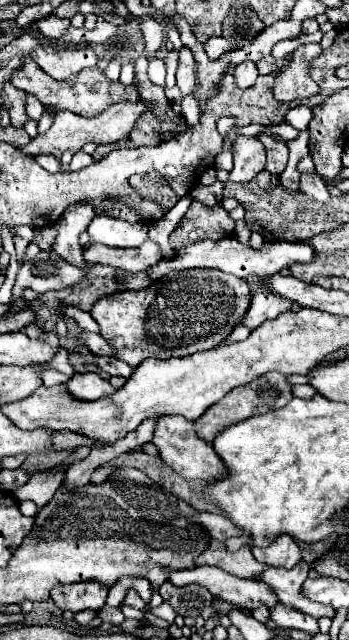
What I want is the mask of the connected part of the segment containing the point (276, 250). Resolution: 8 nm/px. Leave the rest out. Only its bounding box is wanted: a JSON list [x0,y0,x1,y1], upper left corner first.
[150,237,318,279]

